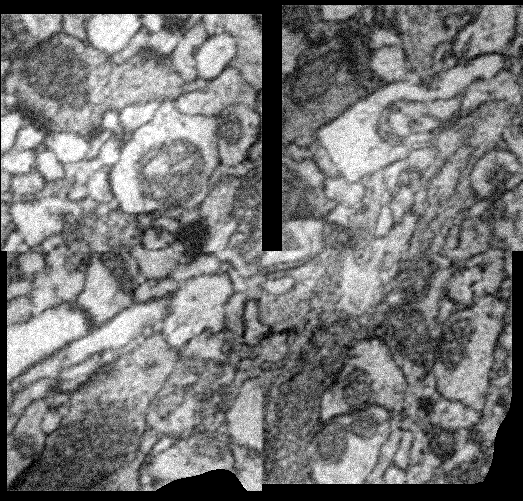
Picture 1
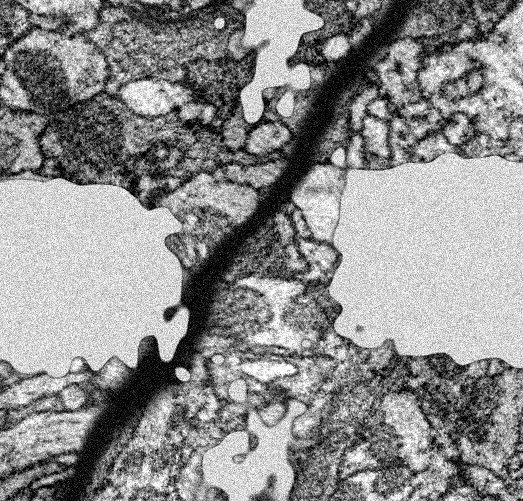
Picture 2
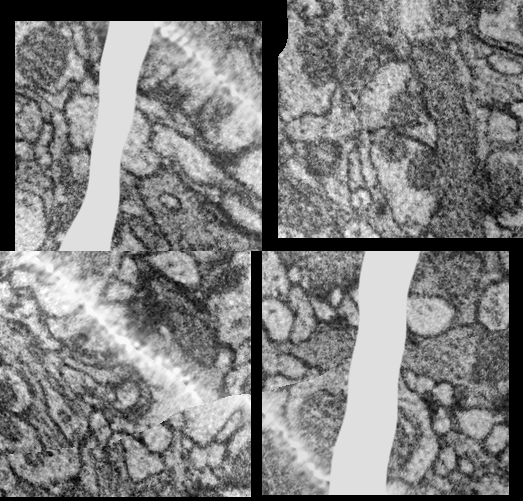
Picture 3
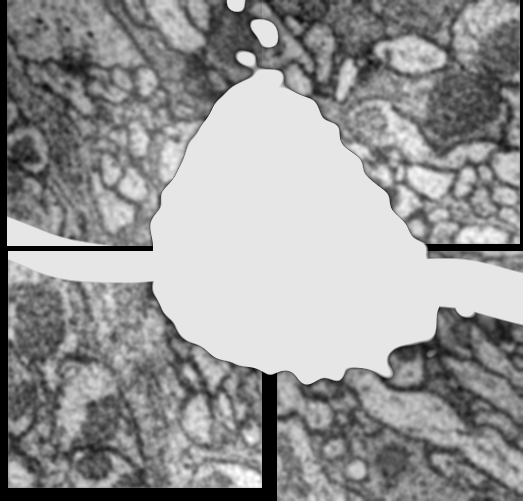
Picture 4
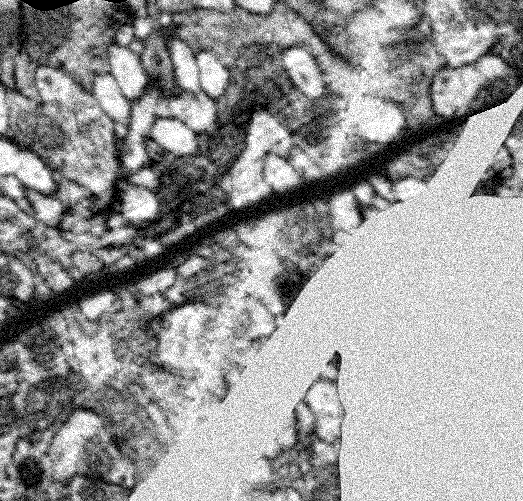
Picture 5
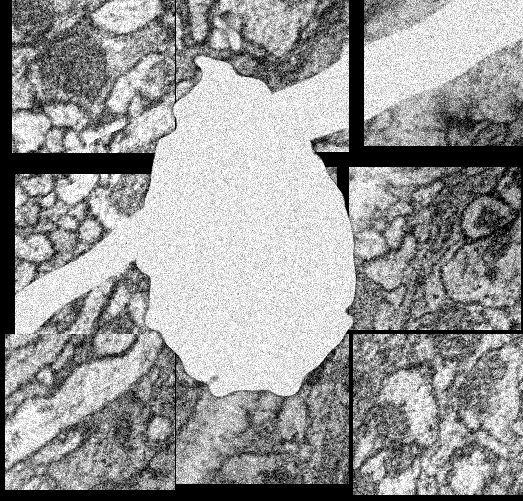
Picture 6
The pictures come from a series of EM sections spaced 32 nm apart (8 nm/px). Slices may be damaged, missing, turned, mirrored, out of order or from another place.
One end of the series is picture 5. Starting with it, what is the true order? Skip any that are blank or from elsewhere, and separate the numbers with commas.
5, 1, 3, 2, 6, 4

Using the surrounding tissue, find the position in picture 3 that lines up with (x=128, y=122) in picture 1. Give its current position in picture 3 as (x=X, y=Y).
(x=427, y=392)

